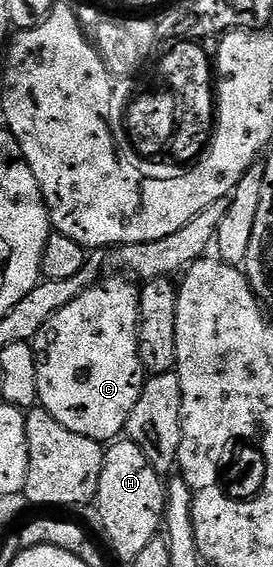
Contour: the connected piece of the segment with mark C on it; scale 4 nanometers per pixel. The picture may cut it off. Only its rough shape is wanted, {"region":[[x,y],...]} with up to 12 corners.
{"region":[[104,277],[33,339],[38,405],[104,444],[145,381],[139,286]]}

